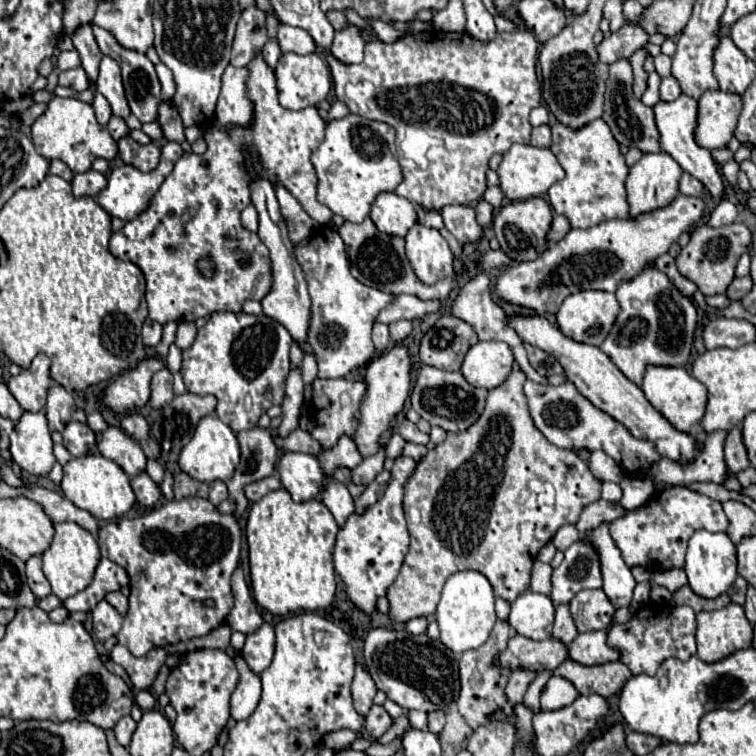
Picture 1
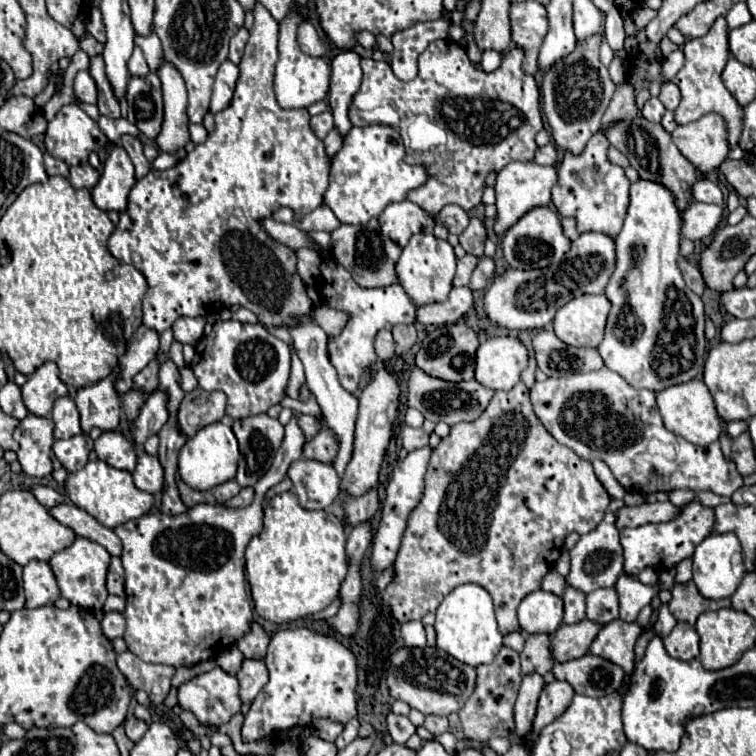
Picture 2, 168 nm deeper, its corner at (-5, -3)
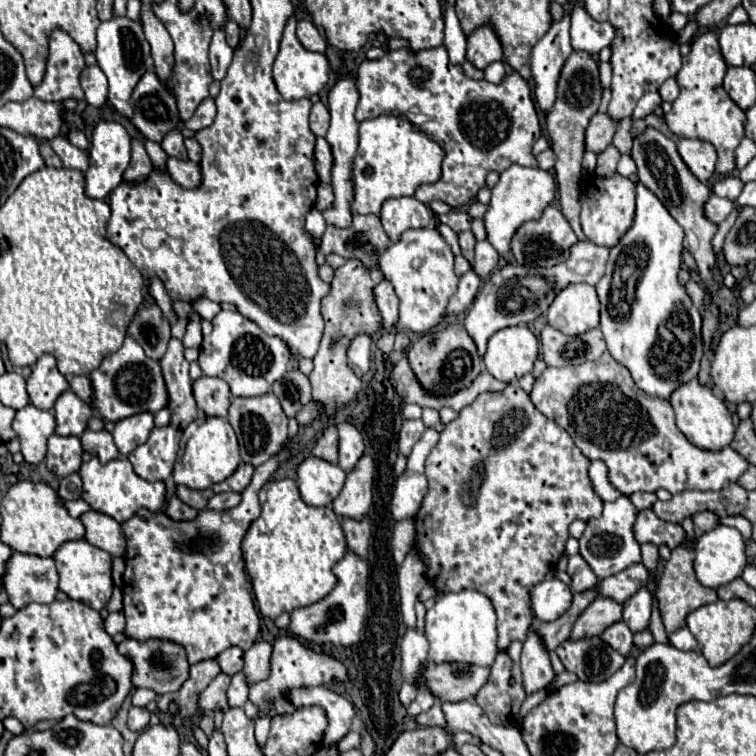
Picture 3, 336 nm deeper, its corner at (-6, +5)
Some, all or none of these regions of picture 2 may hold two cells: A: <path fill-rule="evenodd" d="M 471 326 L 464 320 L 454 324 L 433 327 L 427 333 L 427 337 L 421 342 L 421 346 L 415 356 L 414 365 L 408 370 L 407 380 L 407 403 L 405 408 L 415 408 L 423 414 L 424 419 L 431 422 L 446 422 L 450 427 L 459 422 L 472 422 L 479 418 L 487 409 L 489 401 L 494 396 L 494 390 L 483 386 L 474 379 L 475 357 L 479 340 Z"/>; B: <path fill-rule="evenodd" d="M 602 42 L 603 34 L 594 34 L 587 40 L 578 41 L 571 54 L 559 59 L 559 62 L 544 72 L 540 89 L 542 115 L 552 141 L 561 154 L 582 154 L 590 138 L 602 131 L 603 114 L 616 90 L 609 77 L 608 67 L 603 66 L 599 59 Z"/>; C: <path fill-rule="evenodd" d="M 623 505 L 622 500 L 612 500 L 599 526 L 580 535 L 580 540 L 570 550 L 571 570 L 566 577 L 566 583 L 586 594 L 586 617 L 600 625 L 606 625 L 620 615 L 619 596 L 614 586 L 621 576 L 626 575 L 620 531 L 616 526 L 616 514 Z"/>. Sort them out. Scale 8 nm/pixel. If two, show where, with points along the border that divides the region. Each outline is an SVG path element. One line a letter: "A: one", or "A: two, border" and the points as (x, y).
A: two, border (414, 365), (428, 375), (446, 381), (456, 382), (473, 379)
B: one
C: two, border (613, 587), (599, 587), (586, 594)

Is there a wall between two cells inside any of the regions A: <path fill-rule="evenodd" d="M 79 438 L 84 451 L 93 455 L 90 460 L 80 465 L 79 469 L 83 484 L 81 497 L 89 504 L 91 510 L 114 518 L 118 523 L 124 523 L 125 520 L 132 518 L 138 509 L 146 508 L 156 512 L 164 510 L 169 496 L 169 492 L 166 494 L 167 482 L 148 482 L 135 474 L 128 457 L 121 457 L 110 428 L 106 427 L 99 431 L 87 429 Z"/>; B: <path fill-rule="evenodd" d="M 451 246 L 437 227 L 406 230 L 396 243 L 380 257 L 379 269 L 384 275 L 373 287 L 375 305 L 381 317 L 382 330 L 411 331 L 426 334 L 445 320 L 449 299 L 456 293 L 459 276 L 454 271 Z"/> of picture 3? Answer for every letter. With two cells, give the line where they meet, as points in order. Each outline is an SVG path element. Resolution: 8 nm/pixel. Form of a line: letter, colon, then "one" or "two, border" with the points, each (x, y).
A: two, border (93, 455), (103, 462), (121, 457)
B: two, border (384, 276), (393, 287), (399, 299), (398, 317), (395, 323), (396, 329)

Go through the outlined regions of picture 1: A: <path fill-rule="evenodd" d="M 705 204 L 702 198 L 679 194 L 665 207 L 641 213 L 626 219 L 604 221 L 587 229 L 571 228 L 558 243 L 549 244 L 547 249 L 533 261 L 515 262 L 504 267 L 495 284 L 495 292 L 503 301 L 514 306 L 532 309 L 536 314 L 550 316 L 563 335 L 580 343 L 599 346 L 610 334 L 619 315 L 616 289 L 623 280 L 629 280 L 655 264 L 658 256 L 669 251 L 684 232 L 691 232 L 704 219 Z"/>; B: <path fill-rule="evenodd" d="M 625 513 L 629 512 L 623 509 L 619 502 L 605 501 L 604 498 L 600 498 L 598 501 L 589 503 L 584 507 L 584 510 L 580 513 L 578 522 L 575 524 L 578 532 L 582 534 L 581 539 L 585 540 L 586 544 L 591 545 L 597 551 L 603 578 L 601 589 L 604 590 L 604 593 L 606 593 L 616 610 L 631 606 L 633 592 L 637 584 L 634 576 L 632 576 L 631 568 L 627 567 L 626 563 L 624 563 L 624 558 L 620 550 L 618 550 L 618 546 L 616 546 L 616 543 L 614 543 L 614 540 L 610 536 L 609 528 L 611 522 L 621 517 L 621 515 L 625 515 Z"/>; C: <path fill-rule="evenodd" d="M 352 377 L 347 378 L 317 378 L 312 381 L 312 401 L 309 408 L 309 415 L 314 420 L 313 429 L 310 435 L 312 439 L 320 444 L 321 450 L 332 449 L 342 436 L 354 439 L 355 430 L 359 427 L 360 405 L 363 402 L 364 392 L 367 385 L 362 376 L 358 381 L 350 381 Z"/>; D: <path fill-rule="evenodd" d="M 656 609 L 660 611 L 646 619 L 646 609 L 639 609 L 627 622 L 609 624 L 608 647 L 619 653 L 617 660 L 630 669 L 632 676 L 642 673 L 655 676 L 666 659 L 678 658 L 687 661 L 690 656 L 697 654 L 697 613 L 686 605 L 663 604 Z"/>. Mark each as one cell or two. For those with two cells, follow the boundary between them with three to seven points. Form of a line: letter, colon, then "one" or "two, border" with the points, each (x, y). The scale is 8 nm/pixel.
A: two, border (614, 292), (600, 289), (574, 291), (559, 305), (553, 318)
B: two, border (610, 522), (600, 522), (582, 535)
C: one
D: one

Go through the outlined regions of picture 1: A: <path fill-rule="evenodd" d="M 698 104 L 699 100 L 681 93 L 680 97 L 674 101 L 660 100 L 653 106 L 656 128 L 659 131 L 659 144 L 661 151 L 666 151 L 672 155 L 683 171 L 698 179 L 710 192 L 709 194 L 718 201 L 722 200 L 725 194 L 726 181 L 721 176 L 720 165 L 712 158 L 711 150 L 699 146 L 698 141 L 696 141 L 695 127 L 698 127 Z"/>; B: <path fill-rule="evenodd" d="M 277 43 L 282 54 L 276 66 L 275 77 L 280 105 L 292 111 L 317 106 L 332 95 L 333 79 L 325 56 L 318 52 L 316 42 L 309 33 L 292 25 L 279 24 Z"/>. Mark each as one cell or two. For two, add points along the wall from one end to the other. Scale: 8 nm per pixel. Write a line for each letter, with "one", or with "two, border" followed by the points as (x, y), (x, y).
A: one
B: two, border (317, 52), (292, 51), (283, 54)

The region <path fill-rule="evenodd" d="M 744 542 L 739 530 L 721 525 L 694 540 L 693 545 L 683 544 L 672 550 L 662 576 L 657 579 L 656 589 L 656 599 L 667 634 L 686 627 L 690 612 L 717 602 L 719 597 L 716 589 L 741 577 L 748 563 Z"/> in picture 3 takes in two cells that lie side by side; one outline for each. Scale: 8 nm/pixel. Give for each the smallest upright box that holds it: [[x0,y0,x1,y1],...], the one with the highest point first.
[[693,525,747,589],[656,545,719,634]]

